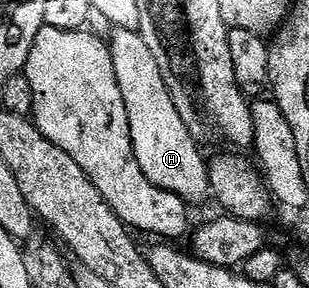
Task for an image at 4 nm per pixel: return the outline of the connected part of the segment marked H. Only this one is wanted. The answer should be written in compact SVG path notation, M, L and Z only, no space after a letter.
M122 27L116 28L112 33L114 35L111 37L108 36L107 42L109 44L109 52L111 53L111 61L115 65L115 81L119 81L119 93L123 93L123 105L127 105L127 121L131 129L131 145L135 153L135 161L139 161L139 169L143 169L147 181L151 181L159 189L175 193L180 199L185 200L186 204L194 205L193 203L201 203L205 198L208 200L211 192L209 190L209 168L207 166L206 156L201 156L203 154L202 148L187 133L187 129L183 125L183 121L171 101L171 93L163 81L163 73L159 73L159 65L155 65L155 57L151 57L151 49L147 49L147 41L143 41L143 37L137 31L128 31Z

